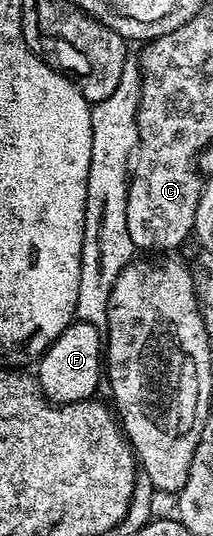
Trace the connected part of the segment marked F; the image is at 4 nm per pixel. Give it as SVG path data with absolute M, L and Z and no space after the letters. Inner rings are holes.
M78 319L71 322L37 362L37 380L47 400L56 405L90 401L105 377L105 337L100 326Z

